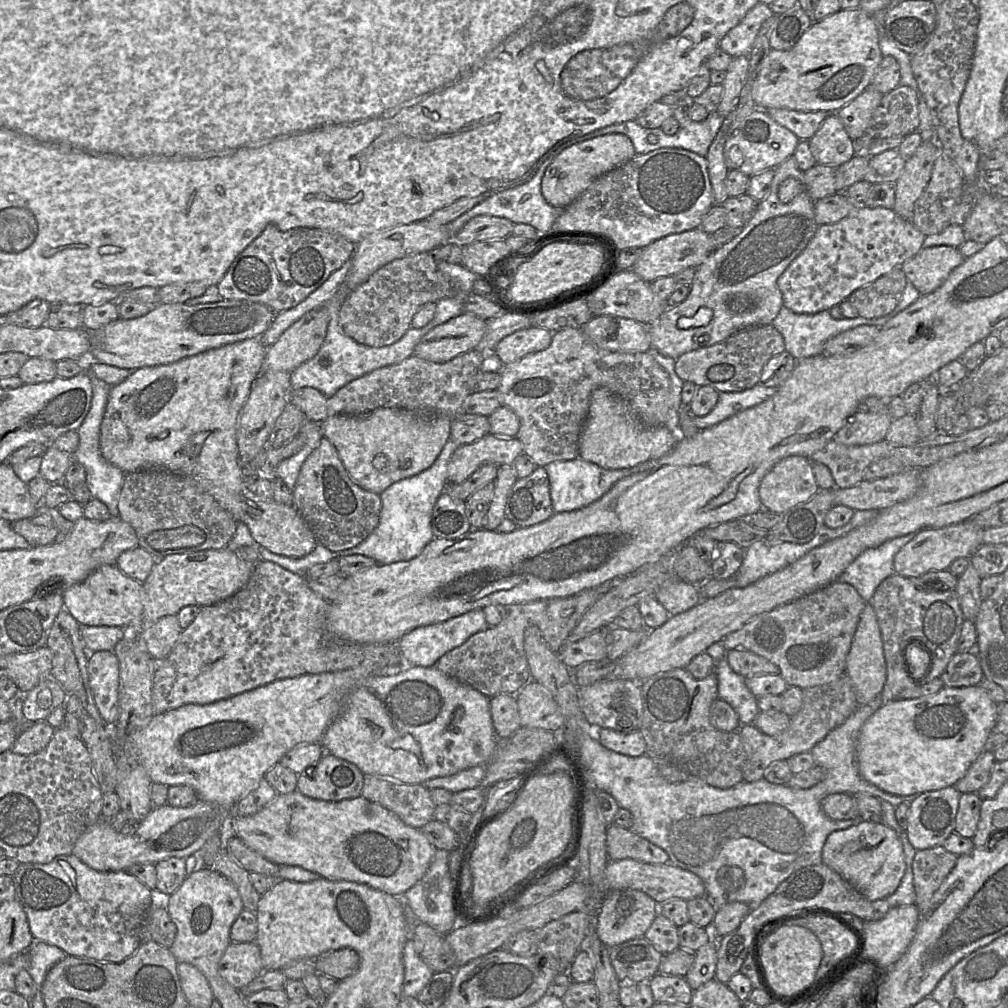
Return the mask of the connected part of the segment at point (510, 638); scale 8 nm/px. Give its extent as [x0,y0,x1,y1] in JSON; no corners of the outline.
[434,586,608,698]

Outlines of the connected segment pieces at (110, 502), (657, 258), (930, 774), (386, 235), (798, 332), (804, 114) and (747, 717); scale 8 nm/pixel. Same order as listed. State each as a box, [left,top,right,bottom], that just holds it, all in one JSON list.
[[71,370,126,517],[632,228,713,283],[856,686,997,796],[337,221,452,303],[771,281,921,361],[766,108,830,140],[706,641,758,725]]

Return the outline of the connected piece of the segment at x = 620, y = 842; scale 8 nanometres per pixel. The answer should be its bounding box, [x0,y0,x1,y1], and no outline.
[606,824,669,863]

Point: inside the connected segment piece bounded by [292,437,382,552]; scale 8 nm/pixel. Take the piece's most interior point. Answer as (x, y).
(341, 514)

